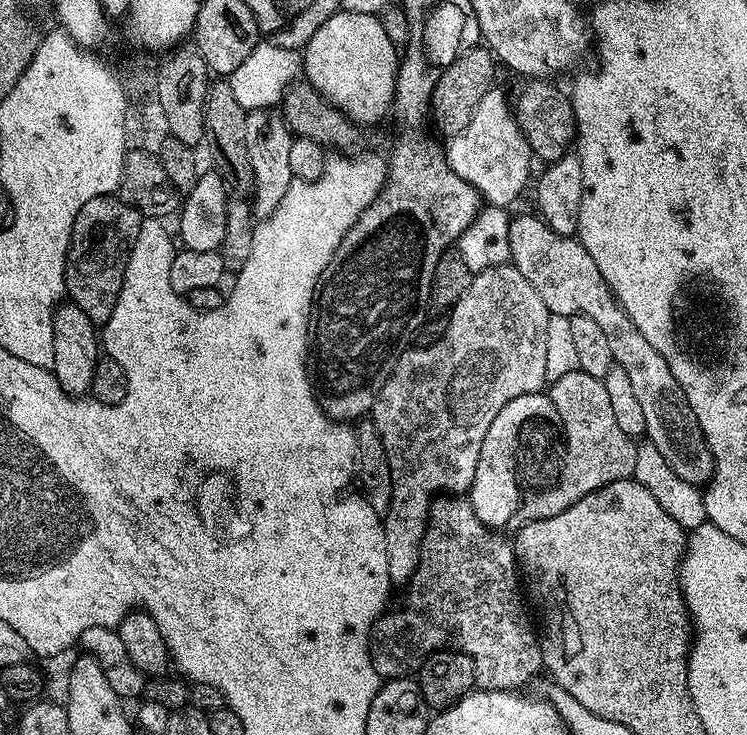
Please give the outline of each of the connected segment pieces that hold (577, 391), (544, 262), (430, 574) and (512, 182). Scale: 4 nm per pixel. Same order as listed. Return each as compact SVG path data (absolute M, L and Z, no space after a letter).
M577 370L551 381L551 387L550 395L564 427L564 465L558 473L560 481L553 488L537 496L529 495L525 499L520 509L510 518L508 528L512 530L535 520L554 518L554 514L570 510L574 502L586 498L586 494L597 492L605 484L629 479L635 470L637 441L618 427L601 377Z
M539 215L516 216L510 219L510 261L538 290L538 298L546 302L549 313L554 316L589 316L602 326L610 338L612 359L626 370L630 382L634 385L634 395L642 406L642 415L646 417L646 436L662 452L666 462L673 467L679 478L690 484L704 486L712 479L714 461L708 440L700 428L694 410L688 404L682 386L666 366L666 358L642 338L639 330L632 325L632 319L616 300L606 278L594 266L594 258L584 249L579 239L559 236L548 228Z
M441 494L432 501L428 512L428 529L420 544L420 561L416 567L416 608L385 611L372 626L370 651L372 665L381 678L408 678L419 673L427 656L451 646L464 652L476 664L476 688L489 692L520 690L527 680L542 672L538 632L532 629L524 613L525 597L518 579L516 554L511 543L503 540L495 528L488 528L474 514L471 499L456 494Z
M493 86L489 92L482 94L482 102L478 102L478 110L474 110L474 118L470 118L470 126L462 130L458 135L451 137L446 144L448 164L470 186L474 186L481 197L493 208L508 208L524 192L528 184L528 171L534 165L532 148L526 142L526 138L520 129L514 115L513 105L499 92L499 87Z

